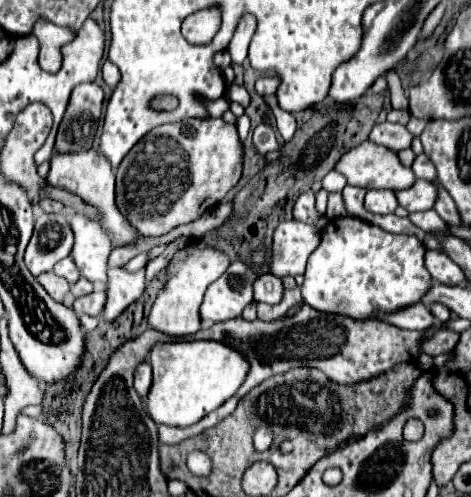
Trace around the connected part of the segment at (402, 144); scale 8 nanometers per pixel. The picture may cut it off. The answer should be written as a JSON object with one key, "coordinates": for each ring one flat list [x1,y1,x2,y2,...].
{"coordinates":[[382,122,382,124,376,124,370,132,370,140,374,144,380,144,380,146,386,146,394,152,398,150,404,150,404,148,410,148,410,142,412,142,412,134,406,130,406,126,402,124,392,124,392,122]]}

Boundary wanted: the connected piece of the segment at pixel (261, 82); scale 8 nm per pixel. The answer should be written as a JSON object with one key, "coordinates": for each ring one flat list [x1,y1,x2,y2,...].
{"coordinates":[[262,76,256,80,256,92,262,97,276,94,277,89,278,78,276,76]]}

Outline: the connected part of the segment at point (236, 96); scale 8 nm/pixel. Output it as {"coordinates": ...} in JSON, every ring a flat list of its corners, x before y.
{"coordinates":[[232,84,230,90,232,90,232,102,236,102,240,104,240,106,244,106,244,108,250,104,250,96,248,96,248,92,246,92,244,86]]}

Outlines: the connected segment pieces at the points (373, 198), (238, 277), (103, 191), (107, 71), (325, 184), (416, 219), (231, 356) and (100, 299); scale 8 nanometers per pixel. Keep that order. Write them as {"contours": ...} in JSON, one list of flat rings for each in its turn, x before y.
{"contours":[[[368,190,364,208,372,214,392,214,398,208,398,202,392,190]],[[234,260,228,270,208,286,204,302,200,306,202,326,224,322,242,314,242,310,254,300,252,284,258,274,242,260]],[[96,150,90,152,54,152,50,158,50,174,48,182,52,186,58,186,62,190,68,190,76,196,82,198,88,206,94,206,98,210,98,222,102,224,104,230,112,236,112,246,122,248,128,244,134,244,136,238,140,236,138,230,132,224,126,224,126,218,120,214,116,206,116,194,114,194,114,172,110,168,110,162,100,156]],[[104,62,102,66,102,74,104,74,104,82,110,86,110,88,116,88,116,84,120,82,120,70,112,64,112,62]],[[336,170,328,172,328,174,324,176,324,180,322,180,322,188,324,188,326,192,340,192,344,186,346,186,346,178,340,176]],[[433,209,425,212,410,213,408,218,426,233,442,232,443,234,450,234,447,224]],[[216,340,156,344,150,352,150,366,154,382,144,404,154,422,166,426,196,424,200,418,230,400,250,372,250,362,238,352,238,348,230,348,230,344]],[[100,288,100,290,94,290,94,292,92,292,92,294,88,294,88,296,76,298,72,308,76,310,76,314,100,316,104,306,106,306,106,290,104,290,104,288]]]}

